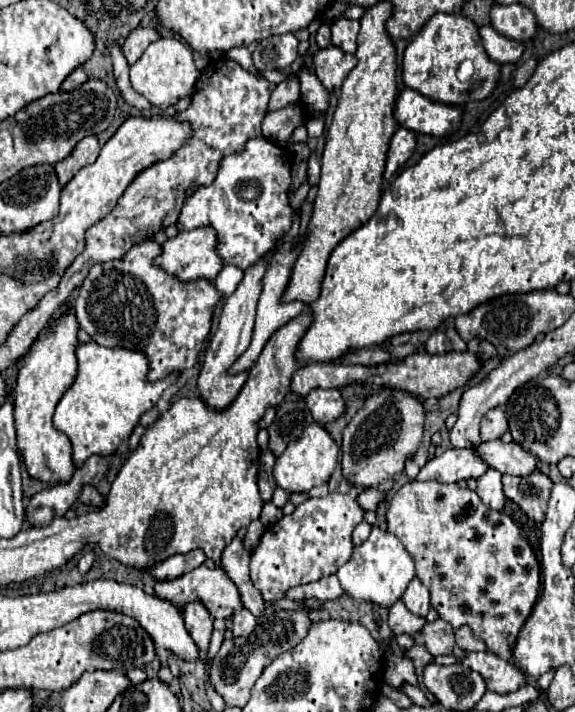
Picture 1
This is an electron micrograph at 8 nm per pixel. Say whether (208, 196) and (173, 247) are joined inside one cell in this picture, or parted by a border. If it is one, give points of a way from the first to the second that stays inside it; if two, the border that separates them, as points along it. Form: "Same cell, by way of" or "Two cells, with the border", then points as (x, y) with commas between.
Two cells, with the border (180, 232), (212, 227), (216, 231), (216, 254), (218, 254), (225, 265)

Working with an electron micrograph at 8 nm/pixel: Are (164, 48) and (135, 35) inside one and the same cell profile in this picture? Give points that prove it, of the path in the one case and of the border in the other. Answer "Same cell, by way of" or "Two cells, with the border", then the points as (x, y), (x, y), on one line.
Two cells, with the border (131, 65), (135, 64), (144, 53), (144, 50), (152, 42), (159, 40), (162, 35)

